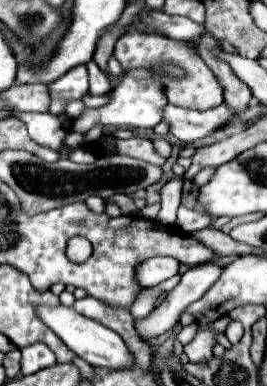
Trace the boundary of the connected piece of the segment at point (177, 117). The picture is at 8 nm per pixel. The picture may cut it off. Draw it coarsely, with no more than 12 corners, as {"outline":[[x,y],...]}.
{"outline":[[224,102],[202,112],[168,104],[164,120],[184,144],[210,136],[236,114]]}

